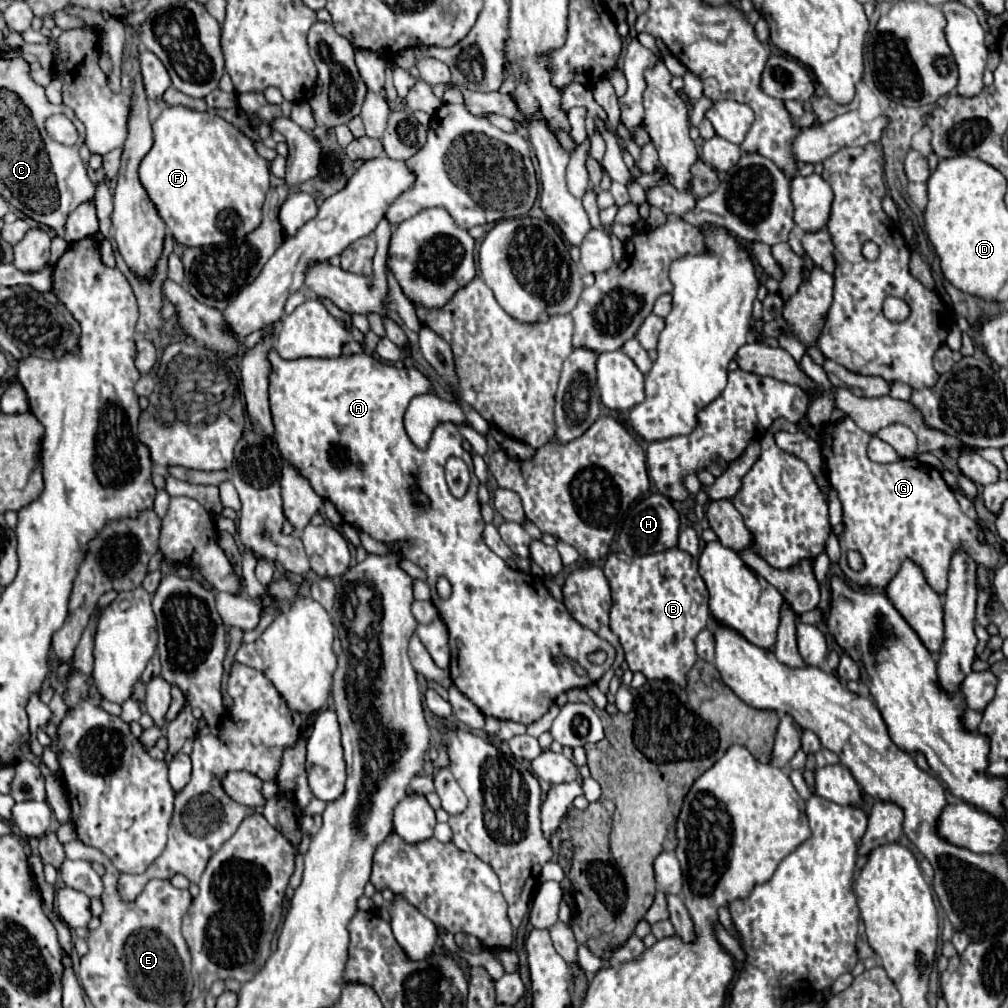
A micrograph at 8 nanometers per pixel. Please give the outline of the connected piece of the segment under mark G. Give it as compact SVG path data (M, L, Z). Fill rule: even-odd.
M852 418L826 424L824 430L820 430L820 438L824 474L842 502L844 532L838 540L842 548L840 568L846 578L860 586L884 590L908 558L922 566L922 574L932 590L944 594L948 586L950 558L958 548L970 546L972 560L986 570L992 570L998 564L998 552L978 540L976 522L960 510L954 492L936 468L918 460L898 460L892 464L872 462L866 454L872 436L860 430ZM846 550L862 554L862 570L852 570L848 566Z

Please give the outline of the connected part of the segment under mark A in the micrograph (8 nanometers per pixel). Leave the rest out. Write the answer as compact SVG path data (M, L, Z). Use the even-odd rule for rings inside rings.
M270 350L270 362L270 408L276 430L276 444L282 458L310 482L318 496L330 498L344 522L370 534L374 540L384 542L388 548L400 552L404 558L426 572L432 604L448 628L450 678L454 686L464 696L468 696L468 700L478 706L484 716L532 724L548 712L558 694L570 688L584 688L602 678L602 674L614 662L614 648L588 628L582 628L576 620L570 620L564 604L556 602L538 578L534 586L532 574L510 568L484 544L484 520L478 502L480 482L474 474L470 454L462 448L458 426L452 422L440 424L434 430L426 450L418 450L408 438L402 416L410 400L434 388L418 368L388 366L368 354L284 360L276 354L276 350ZM450 456L462 458L470 468L472 480L468 492L462 498L454 498L444 480L444 464ZM412 486L418 486L418 490L426 494L428 506L416 502ZM440 576L448 578L452 584L452 596L448 600L440 600L436 594L436 580ZM594 650L606 650L608 658L602 666L588 662L586 656ZM560 658L576 660L586 670L586 676L576 676L574 672L560 670Z

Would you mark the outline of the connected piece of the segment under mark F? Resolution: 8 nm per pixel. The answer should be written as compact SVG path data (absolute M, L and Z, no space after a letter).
M168 106L152 124L154 146L140 162L140 182L156 206L160 218L182 246L222 244L230 238L244 238L262 222L262 204L270 188L268 162L260 158L250 142L236 126L210 112L196 112L184 106Z

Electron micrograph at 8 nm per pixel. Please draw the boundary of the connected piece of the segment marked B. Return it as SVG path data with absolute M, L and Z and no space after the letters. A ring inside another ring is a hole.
M678 550L646 556L610 554L604 562L604 576L612 590L610 628L620 638L628 668L648 678L686 684L686 672L698 660L694 638L708 624L708 590L698 574L698 562Z

